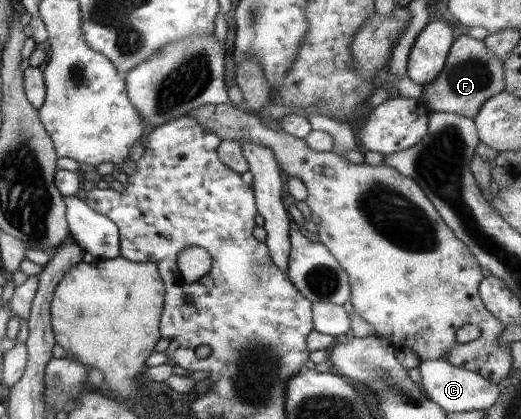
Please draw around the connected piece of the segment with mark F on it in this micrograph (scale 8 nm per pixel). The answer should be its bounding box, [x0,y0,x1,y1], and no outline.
[420,35,505,119]

